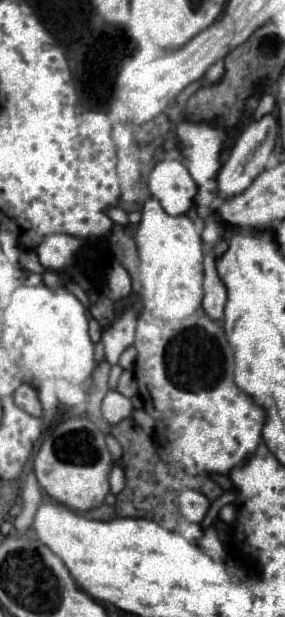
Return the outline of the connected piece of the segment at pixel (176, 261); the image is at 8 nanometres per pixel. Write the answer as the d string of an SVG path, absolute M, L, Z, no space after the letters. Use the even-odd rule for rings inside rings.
M151 197L141 209L141 221L135 227L135 243L139 249L141 299L145 311L163 321L193 315L203 299L203 241L195 223L187 215L167 215L157 199Z

